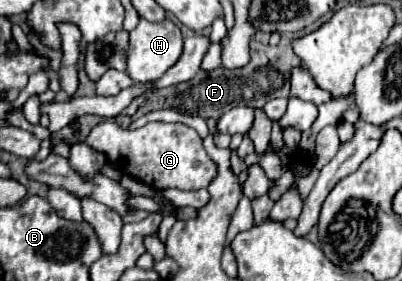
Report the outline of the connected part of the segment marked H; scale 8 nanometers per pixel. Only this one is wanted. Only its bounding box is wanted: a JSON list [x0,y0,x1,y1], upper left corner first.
[126,19,184,83]

